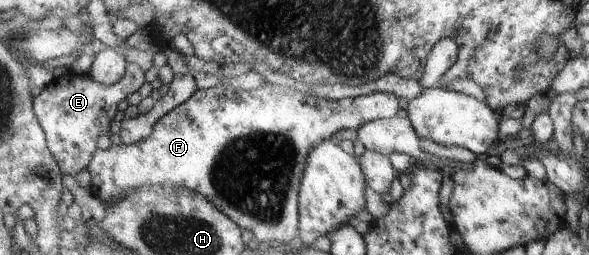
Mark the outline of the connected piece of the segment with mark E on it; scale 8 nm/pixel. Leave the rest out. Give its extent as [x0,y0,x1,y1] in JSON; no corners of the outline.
[34,64,146,176]

